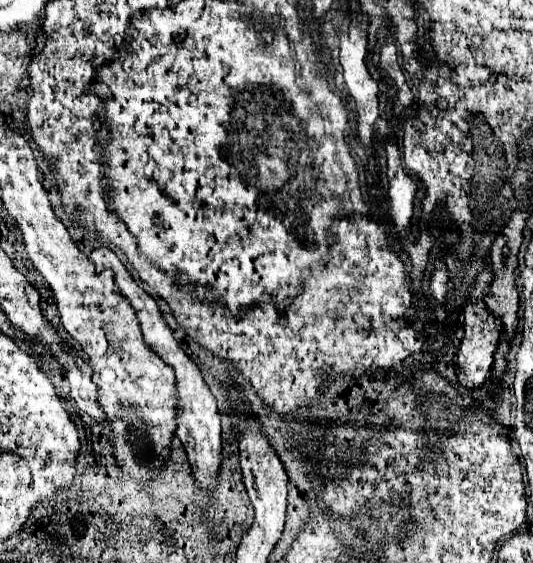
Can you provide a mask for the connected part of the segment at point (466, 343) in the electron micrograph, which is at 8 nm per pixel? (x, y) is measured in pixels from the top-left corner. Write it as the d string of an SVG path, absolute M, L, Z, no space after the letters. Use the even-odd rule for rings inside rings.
M488 316L486 320L474 320L464 324L464 338L458 352L458 378L464 388L478 388L492 366L492 358L500 340L500 320L496 316Z

